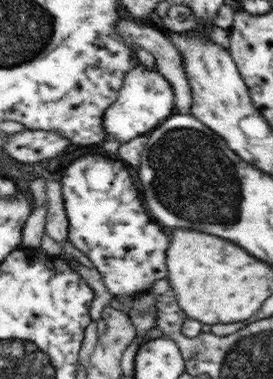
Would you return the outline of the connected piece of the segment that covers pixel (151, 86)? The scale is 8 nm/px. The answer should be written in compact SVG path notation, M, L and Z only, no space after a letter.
M138 64L129 71L123 86L120 88L120 98L108 108L105 118L105 130L107 139L119 140L128 143L138 136L150 133L159 127L167 116L175 110L176 98L173 98L174 88L172 84L157 69L146 68Z

